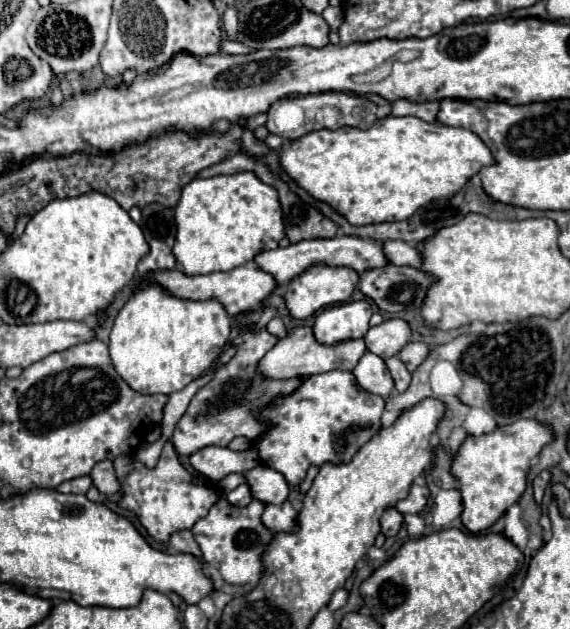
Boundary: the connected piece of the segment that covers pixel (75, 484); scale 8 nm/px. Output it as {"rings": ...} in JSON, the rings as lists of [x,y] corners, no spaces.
{"rings":[[[81,476],[81,478],[73,478],[73,480],[67,480],[67,482],[63,482],[57,490],[59,492],[73,492],[73,494],[87,494],[87,490],[91,488],[91,484],[93,484],[93,480],[89,478],[89,476]]]}

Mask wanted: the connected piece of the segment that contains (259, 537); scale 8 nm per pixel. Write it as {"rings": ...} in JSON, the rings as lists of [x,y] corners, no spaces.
{"rings":[[[221,496],[219,502],[211,506],[209,514],[197,520],[191,528],[203,552],[203,560],[215,566],[227,584],[235,584],[235,586],[259,584],[259,578],[263,574],[261,556],[273,538],[273,532],[267,530],[261,522],[263,508],[265,504],[261,500],[253,500],[249,506],[243,506],[243,508],[235,508],[233,504],[227,504],[227,500]]]}

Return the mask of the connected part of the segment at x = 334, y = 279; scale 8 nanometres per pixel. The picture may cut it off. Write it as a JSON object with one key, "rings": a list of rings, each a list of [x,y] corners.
{"rings":[[[317,264],[317,266],[307,268],[303,274],[295,276],[295,278],[287,284],[285,302],[287,302],[287,308],[289,308],[291,316],[303,320],[303,318],[309,318],[313,312],[317,312],[319,308],[347,302],[349,296],[353,294],[353,290],[355,290],[357,282],[359,282],[359,274],[357,274],[353,268]]]}

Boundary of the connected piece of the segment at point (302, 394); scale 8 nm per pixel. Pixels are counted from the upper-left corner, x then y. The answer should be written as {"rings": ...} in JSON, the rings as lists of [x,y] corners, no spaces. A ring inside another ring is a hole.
{"rings":[[[331,370],[307,376],[291,396],[279,398],[261,412],[261,418],[269,426],[269,432],[259,442],[261,462],[281,472],[291,486],[301,484],[307,468],[313,464],[349,462],[353,454],[379,432],[383,408],[385,400],[361,390],[353,372]]]}

